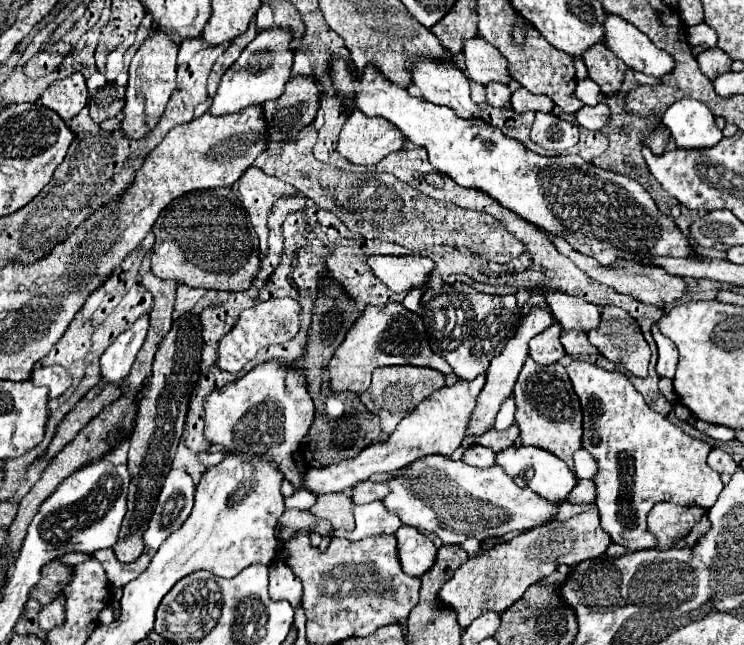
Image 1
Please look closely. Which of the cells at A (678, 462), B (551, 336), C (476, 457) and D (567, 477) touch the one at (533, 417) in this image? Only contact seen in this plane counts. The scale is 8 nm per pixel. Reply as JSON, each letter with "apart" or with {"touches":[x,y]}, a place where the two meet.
{"A":{"touches":[579,404]},"B":{"touches":[541,363]},"C":"apart","D":{"touches":[549,452]}}

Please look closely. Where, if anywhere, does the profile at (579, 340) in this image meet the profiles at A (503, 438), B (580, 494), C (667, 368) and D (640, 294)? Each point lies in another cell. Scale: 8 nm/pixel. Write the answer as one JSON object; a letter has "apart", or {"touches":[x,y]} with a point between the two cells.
{"A":"apart","B":"apart","C":"apart","D":"apart"}

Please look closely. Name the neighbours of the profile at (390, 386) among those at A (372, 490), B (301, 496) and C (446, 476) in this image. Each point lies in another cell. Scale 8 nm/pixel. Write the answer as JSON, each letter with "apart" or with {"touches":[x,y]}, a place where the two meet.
{"A":"apart","B":"apart","C":"apart"}

